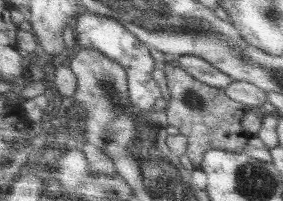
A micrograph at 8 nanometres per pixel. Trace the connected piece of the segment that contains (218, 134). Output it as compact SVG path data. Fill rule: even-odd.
M168 58L165 66L165 77L170 93L170 100L167 108L164 110L168 125L175 126L181 134L189 137L189 146L185 154L191 160L193 166L197 170L201 170L204 165L205 155L215 149L223 149L231 152L243 152L243 148L249 144L251 136L255 134L246 133L243 128L243 118L249 109L249 105L244 102L233 100L227 93L225 88L216 87L210 84L205 84L201 79L195 78L190 72L187 72L183 67L175 67L170 64L171 58Z

